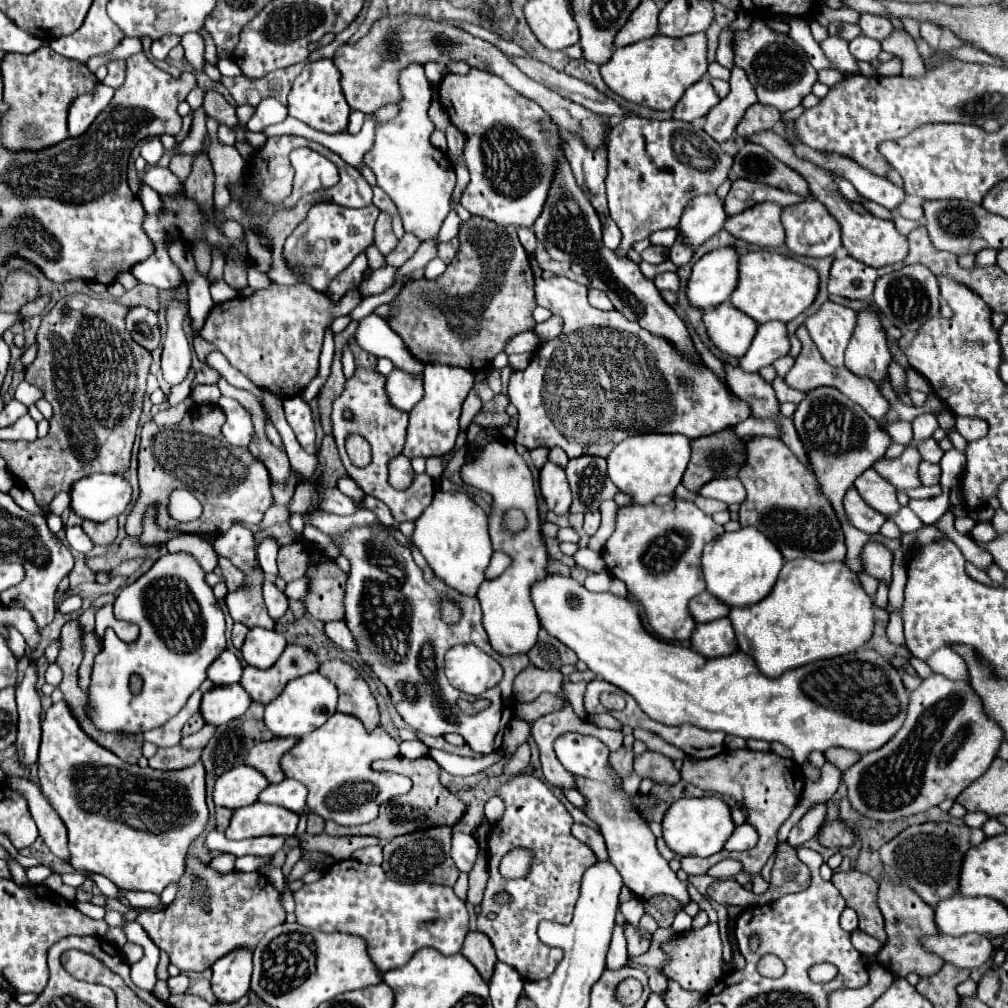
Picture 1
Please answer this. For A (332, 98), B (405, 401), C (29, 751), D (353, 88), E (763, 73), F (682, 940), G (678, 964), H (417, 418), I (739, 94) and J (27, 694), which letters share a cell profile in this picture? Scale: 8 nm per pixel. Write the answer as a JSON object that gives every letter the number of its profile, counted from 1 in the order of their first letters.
{"A":1,"B":2,"C":3,"D":4,"E":5,"F":6,"G":6,"H":7,"I":8,"J":3}

